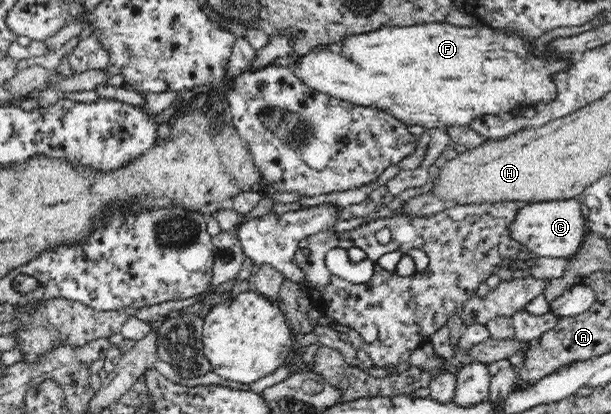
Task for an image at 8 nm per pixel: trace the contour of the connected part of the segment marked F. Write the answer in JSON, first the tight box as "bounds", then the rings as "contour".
{"bounds":[294,23,578,129],"contour":[[[421,23],[413,26],[388,26],[365,34],[349,35],[342,43],[315,47],[302,55],[294,66],[297,78],[307,86],[339,100],[347,100],[357,106],[371,106],[387,111],[405,125],[417,125],[429,129],[449,126],[467,126],[484,115],[514,116],[519,110],[542,107],[558,97],[553,77],[574,65],[578,54],[571,58],[557,54],[548,48],[533,54],[533,40],[504,28],[456,26],[450,23]]]}

